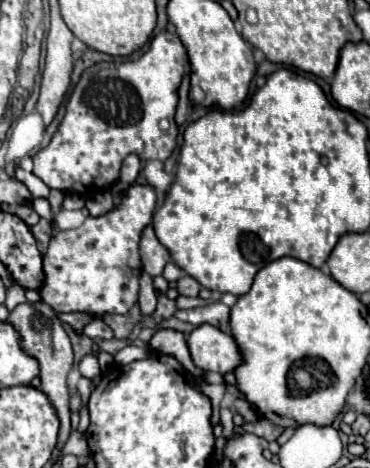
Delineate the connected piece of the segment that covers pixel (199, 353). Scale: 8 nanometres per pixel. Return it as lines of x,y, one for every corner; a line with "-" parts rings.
202,324
194,328
188,334
186,342
192,362
204,372
226,374
232,372
242,362
234,338
222,330
216,330
214,326

